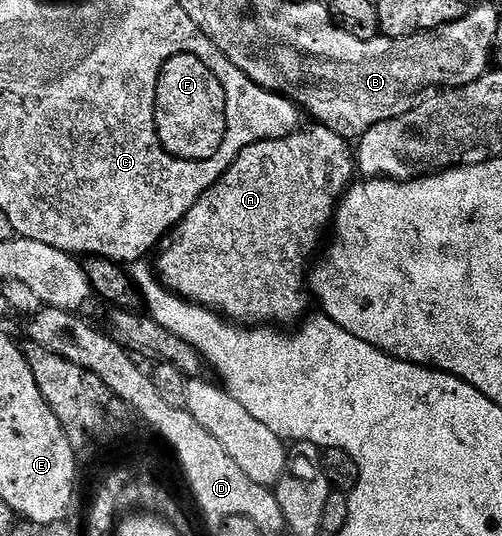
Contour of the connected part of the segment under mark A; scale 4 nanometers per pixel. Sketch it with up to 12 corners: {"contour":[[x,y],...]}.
{"contour":[[318,124],[245,148],[162,243],[172,294],[254,328],[308,313],[357,174]]}

